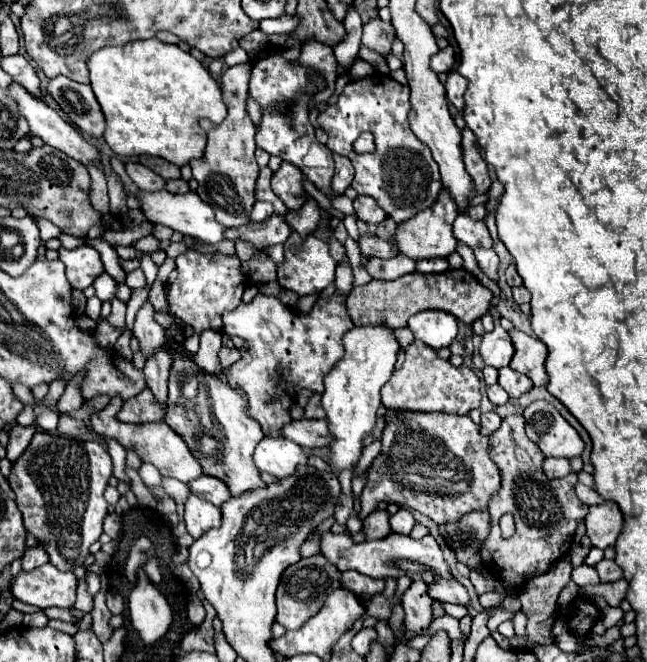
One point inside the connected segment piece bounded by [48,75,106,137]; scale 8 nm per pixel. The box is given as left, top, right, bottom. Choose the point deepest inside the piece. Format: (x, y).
(78, 102)

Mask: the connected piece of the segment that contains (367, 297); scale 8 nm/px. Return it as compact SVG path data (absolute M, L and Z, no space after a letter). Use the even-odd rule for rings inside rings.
M448 269L444 273L408 273L394 281L370 281L362 287L350 291L346 305L354 325L370 325L370 323L386 323L392 329L406 327L408 317L424 309L440 309L452 313L464 323L472 323L480 319L492 299L492 291L484 287L472 273L466 269Z

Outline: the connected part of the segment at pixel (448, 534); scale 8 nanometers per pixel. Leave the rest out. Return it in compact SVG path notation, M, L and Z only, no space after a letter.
M488 511L466 513L466 517L462 517L462 521L456 521L454 525L438 525L438 531L446 539L448 547L456 553L456 559L460 563L468 565L468 569L482 571L480 549L490 531Z

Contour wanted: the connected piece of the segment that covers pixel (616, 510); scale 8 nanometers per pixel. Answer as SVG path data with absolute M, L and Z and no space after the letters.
M604 501L602 505L594 505L586 515L586 535L592 547L606 549L616 543L624 525L620 507L614 501Z

